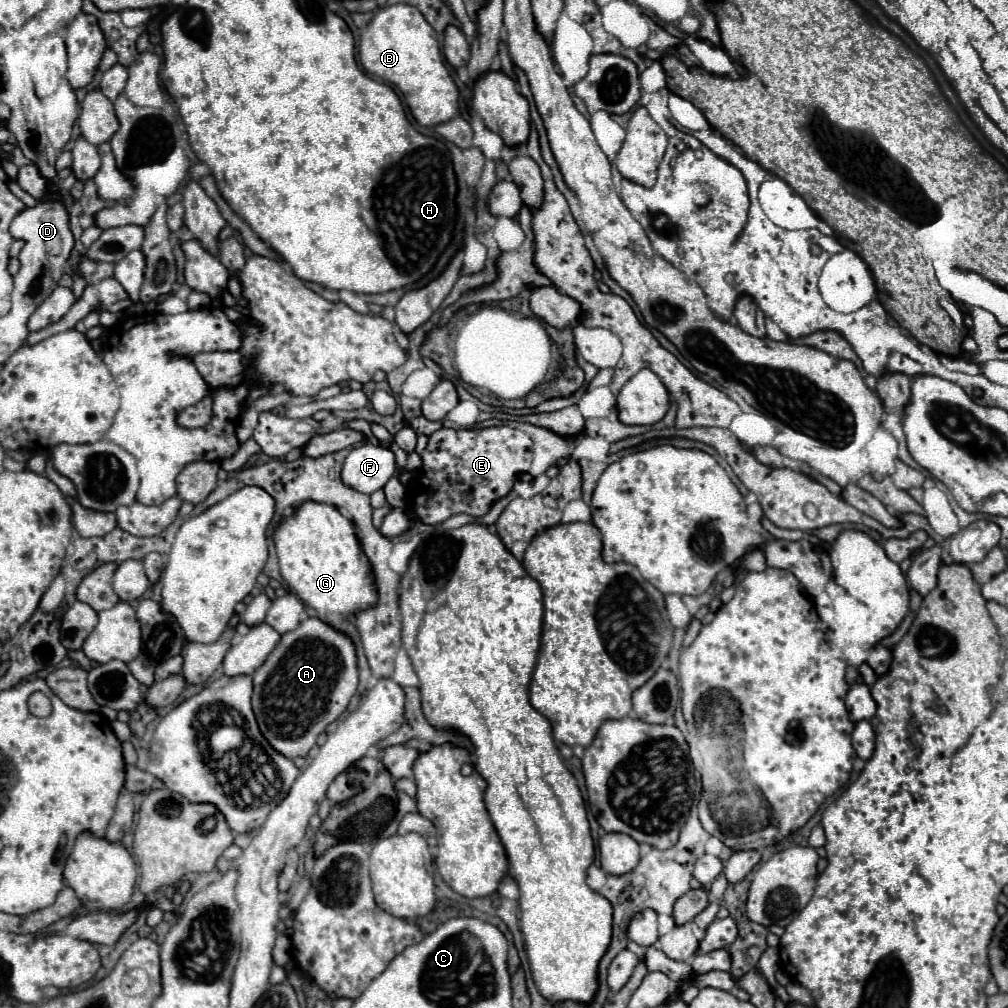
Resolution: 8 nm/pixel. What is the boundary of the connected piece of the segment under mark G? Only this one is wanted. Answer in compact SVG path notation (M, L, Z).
M314 501L300 503L290 517L280 521L272 539L280 561L280 573L288 589L306 603L310 617L318 617L326 623L330 615L348 617L376 603L370 563L360 551L354 525L334 505Z

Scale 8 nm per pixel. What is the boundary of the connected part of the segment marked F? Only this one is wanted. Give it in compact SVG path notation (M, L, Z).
M364 443L362 447L350 449L342 465L344 485L366 495L382 489L394 473L396 473L394 453L372 443Z

